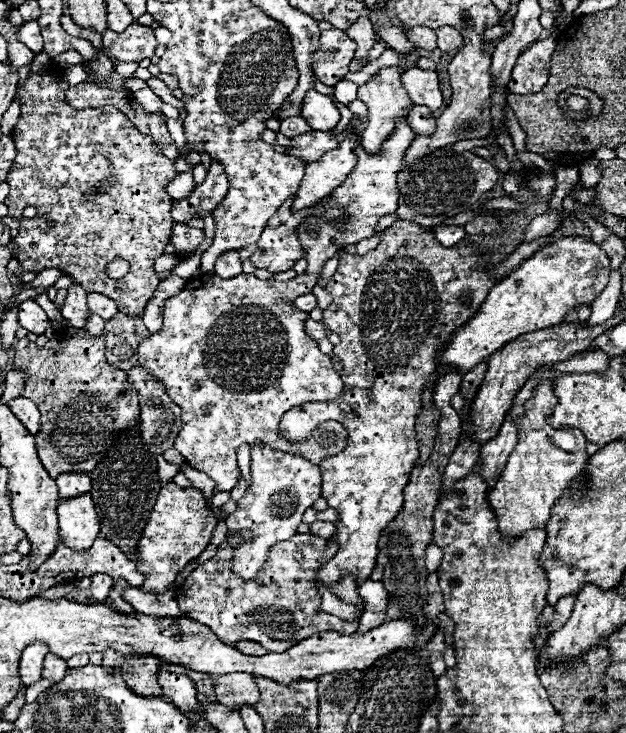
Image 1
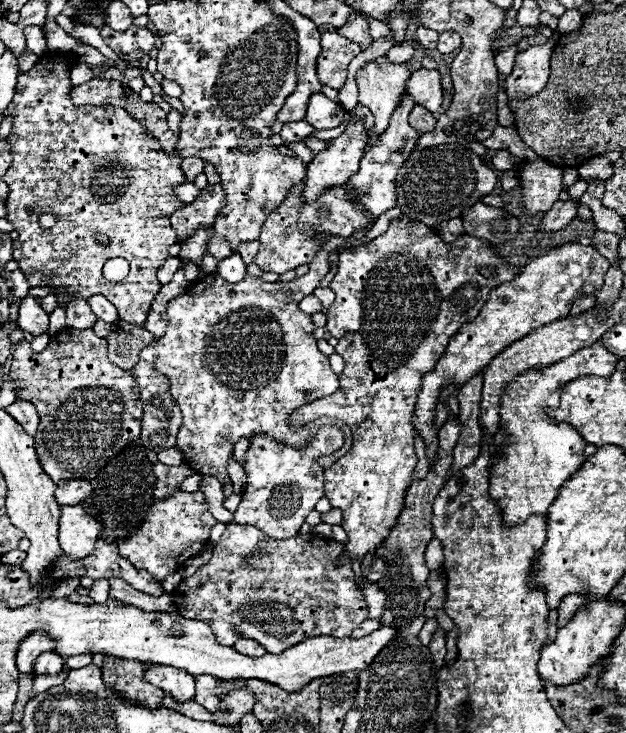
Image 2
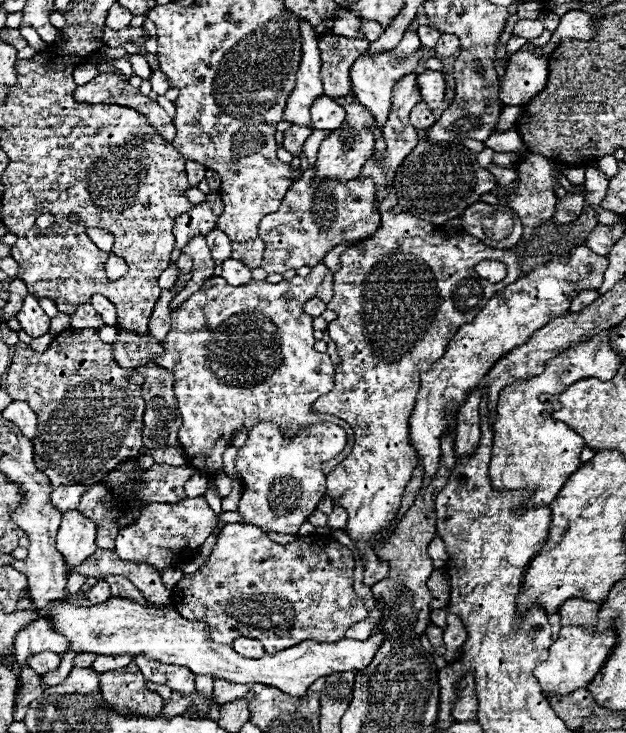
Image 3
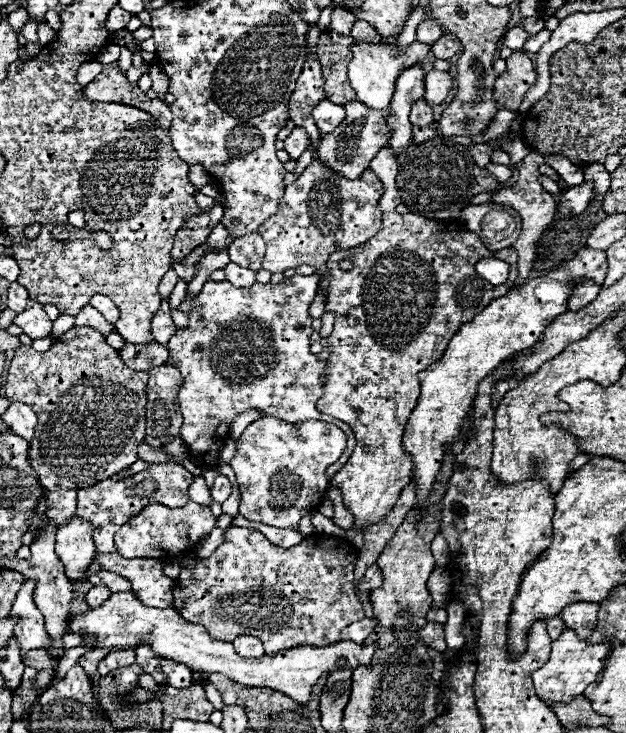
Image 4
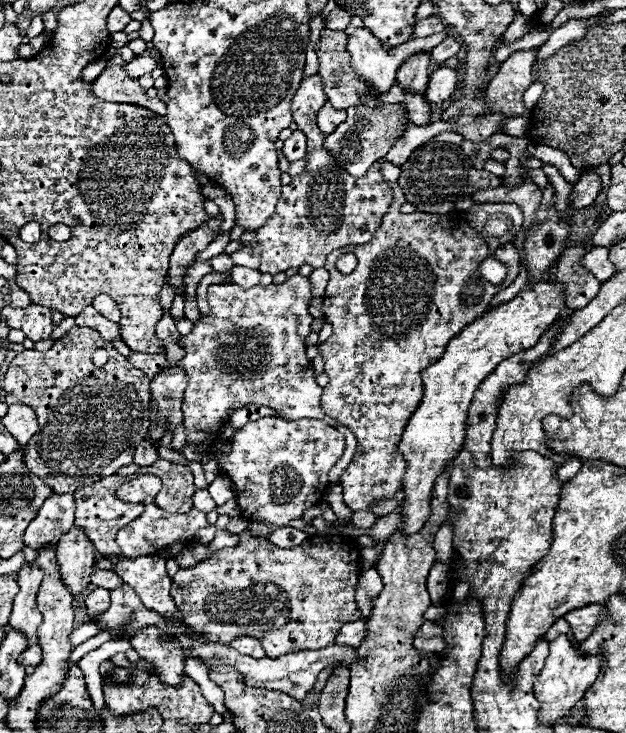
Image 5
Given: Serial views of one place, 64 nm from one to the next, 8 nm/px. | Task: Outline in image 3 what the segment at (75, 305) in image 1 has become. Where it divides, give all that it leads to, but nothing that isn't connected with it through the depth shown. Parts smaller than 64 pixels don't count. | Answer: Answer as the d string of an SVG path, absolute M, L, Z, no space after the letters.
M92 304L78 306L70 318L72 318L72 328L102 328L104 326L104 320L94 312Z

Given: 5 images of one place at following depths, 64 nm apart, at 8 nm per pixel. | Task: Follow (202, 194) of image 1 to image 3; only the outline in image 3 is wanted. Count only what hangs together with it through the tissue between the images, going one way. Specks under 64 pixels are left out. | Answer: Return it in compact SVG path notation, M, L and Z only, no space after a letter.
M212 192L206 196L204 204L194 206L190 212L176 218L174 224L174 236L176 246L174 250L182 250L194 236L206 236L216 228L216 220L222 214L224 204L218 192Z

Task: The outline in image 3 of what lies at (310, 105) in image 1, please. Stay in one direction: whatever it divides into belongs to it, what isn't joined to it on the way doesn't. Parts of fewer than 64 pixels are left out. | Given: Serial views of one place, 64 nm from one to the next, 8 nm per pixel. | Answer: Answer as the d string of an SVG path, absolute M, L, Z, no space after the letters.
M320 96L310 108L310 116L316 130L336 130L340 128L346 112L338 102L330 100L328 96Z

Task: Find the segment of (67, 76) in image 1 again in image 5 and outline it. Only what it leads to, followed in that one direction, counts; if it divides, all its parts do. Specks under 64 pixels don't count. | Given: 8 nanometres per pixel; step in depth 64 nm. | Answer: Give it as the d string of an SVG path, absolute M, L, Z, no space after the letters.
M98 60L98 62L92 62L92 64L88 64L86 68L84 68L84 80L86 82L94 82L100 74L102 74L102 70L108 66L108 62L106 60Z

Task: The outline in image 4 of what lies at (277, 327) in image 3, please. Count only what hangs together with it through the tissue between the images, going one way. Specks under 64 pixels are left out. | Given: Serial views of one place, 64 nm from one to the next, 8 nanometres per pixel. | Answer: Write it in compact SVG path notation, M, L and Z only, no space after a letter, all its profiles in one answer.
M318 276L286 278L278 284L256 282L250 288L236 288L230 282L206 282L194 298L194 308L188 314L190 326L170 338L170 358L166 360L184 376L178 394L184 414L180 436L190 448L192 460L198 464L202 460L208 466L216 464L220 446L228 440L230 422L236 414L254 408L262 410L262 416L282 418L290 424L302 420L336 424L348 436L348 446L326 474L332 478L348 462L356 446L354 432L348 424L316 410L316 402L324 392L320 376L326 374L326 362L318 362L308 350L312 344L308 306L316 296L318 280Z

